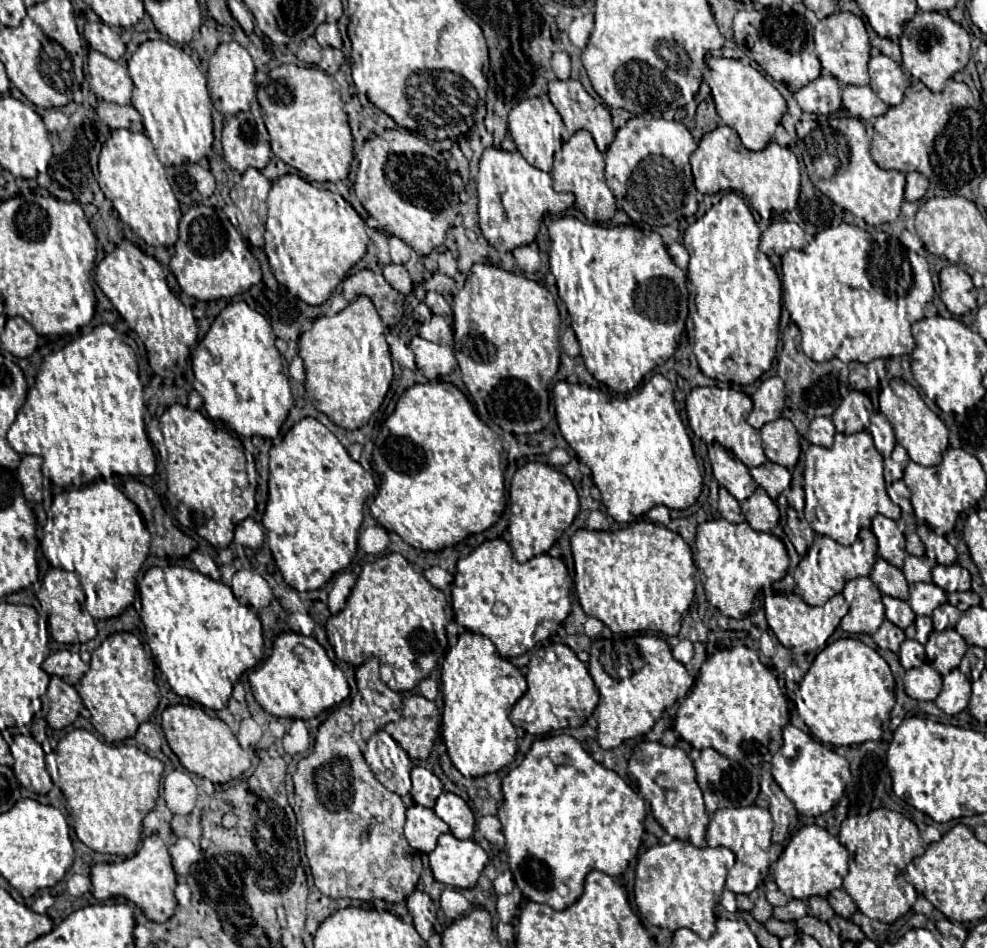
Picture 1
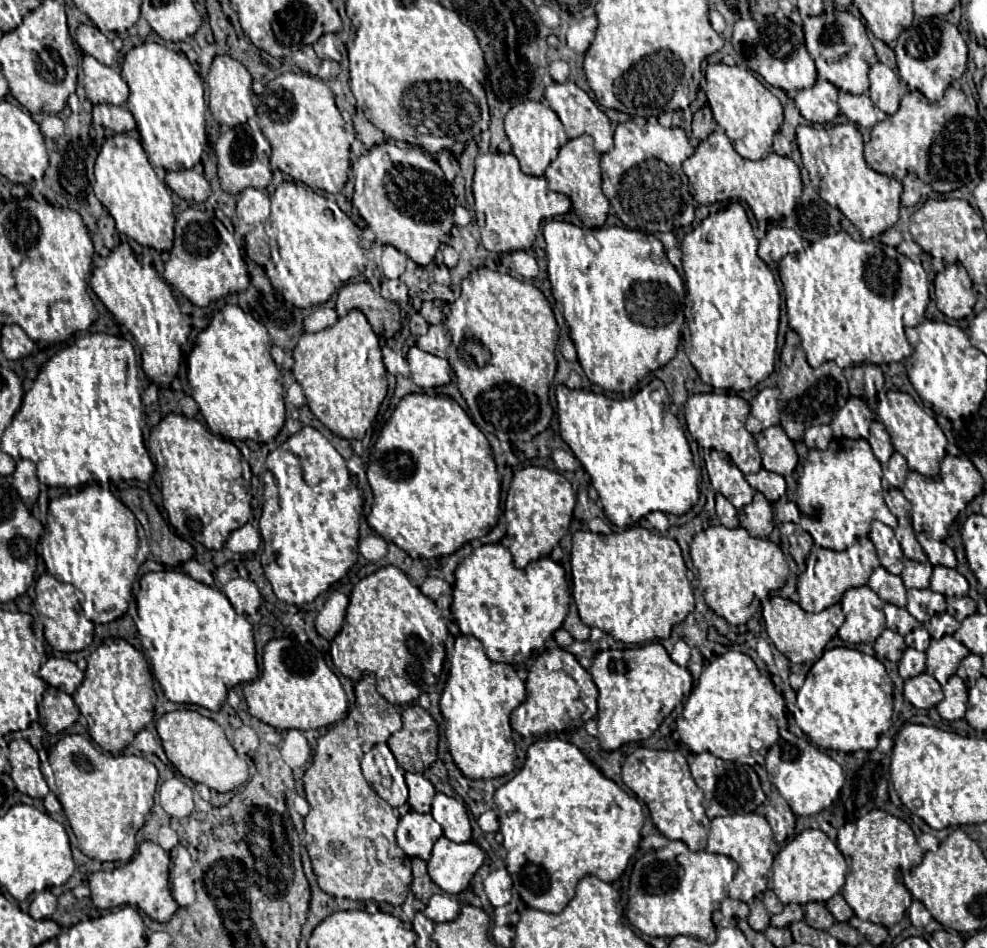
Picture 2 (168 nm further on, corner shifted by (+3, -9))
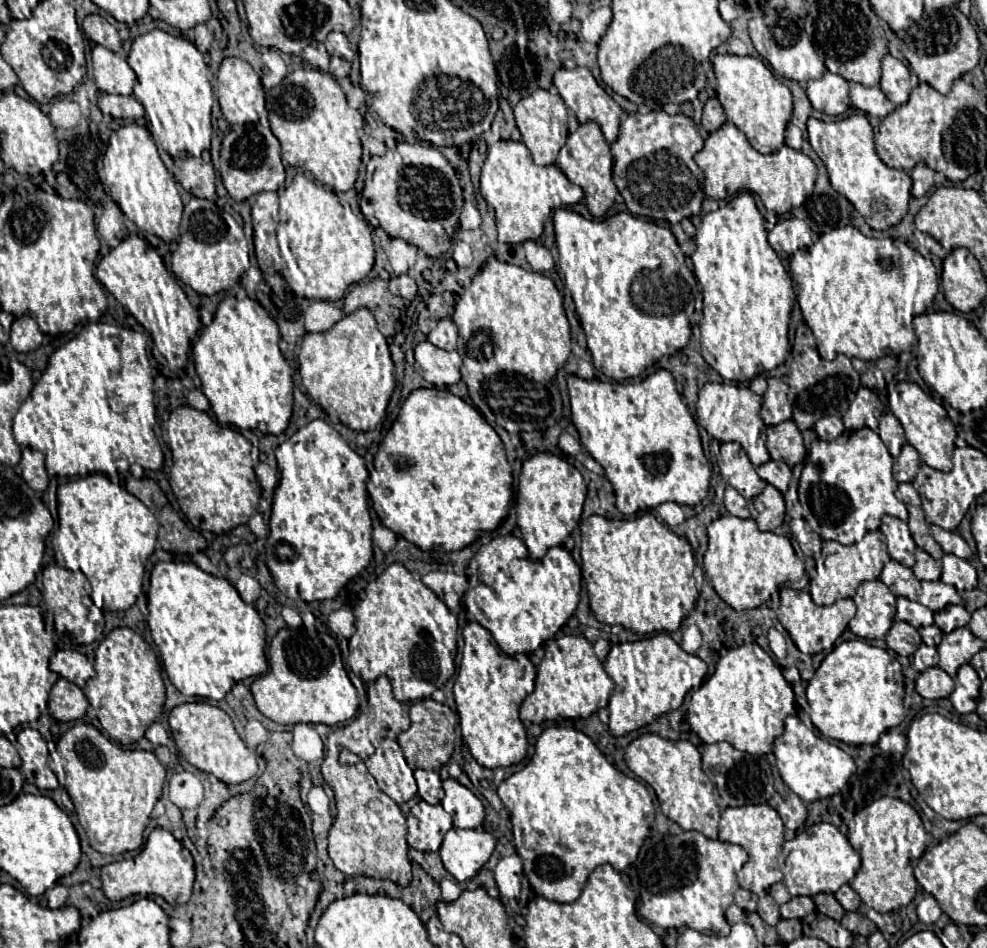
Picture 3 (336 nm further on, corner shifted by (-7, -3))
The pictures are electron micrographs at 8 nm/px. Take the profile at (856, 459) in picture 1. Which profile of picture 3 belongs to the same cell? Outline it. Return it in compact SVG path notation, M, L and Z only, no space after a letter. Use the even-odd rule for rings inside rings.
M870 428L860 430L844 430L836 440L816 440L812 442L810 456L806 460L806 466L800 476L798 486L798 498L804 508L804 518L812 524L812 528L824 538L824 540L836 540L840 544L856 544L864 538L866 532L878 530L882 516L890 514L900 520L908 520L906 506L894 496L898 488L898 482L892 478L892 456L888 448L882 444L880 436Z

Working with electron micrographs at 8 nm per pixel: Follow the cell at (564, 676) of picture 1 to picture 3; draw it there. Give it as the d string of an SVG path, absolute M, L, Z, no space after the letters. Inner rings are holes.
M584 636L554 638L546 646L546 654L538 666L536 688L520 706L520 718L534 724L562 722L566 718L588 718L600 708L608 706L614 682L604 672L602 662L596 658L592 644Z

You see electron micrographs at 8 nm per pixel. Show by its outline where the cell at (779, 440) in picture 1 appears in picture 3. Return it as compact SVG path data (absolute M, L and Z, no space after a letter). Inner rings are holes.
M792 420L780 422L776 426L768 426L766 448L768 448L772 460L782 460L790 468L804 462L804 458L806 458L802 434Z

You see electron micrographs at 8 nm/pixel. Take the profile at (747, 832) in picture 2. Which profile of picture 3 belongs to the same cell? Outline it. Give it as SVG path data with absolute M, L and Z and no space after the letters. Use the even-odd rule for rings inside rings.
M752 804L740 808L726 808L720 818L720 840L738 844L748 852L748 862L737 873L739 885L758 896L764 896L772 884L782 880L778 856L784 844L784 822L778 812L768 804Z

